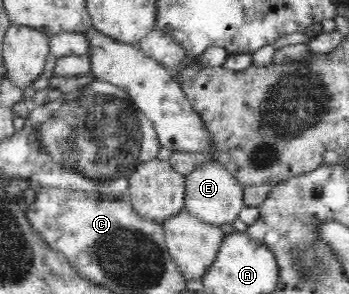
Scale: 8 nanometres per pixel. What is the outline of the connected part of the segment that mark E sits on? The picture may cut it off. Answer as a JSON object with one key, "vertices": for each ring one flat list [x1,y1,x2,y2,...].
{"vertices":[[205,163,194,172,185,176,186,194,185,210,201,221,213,224,233,224,234,220,240,216,240,210,245,207,242,194,244,186,239,183,234,176,219,166,219,164]]}

